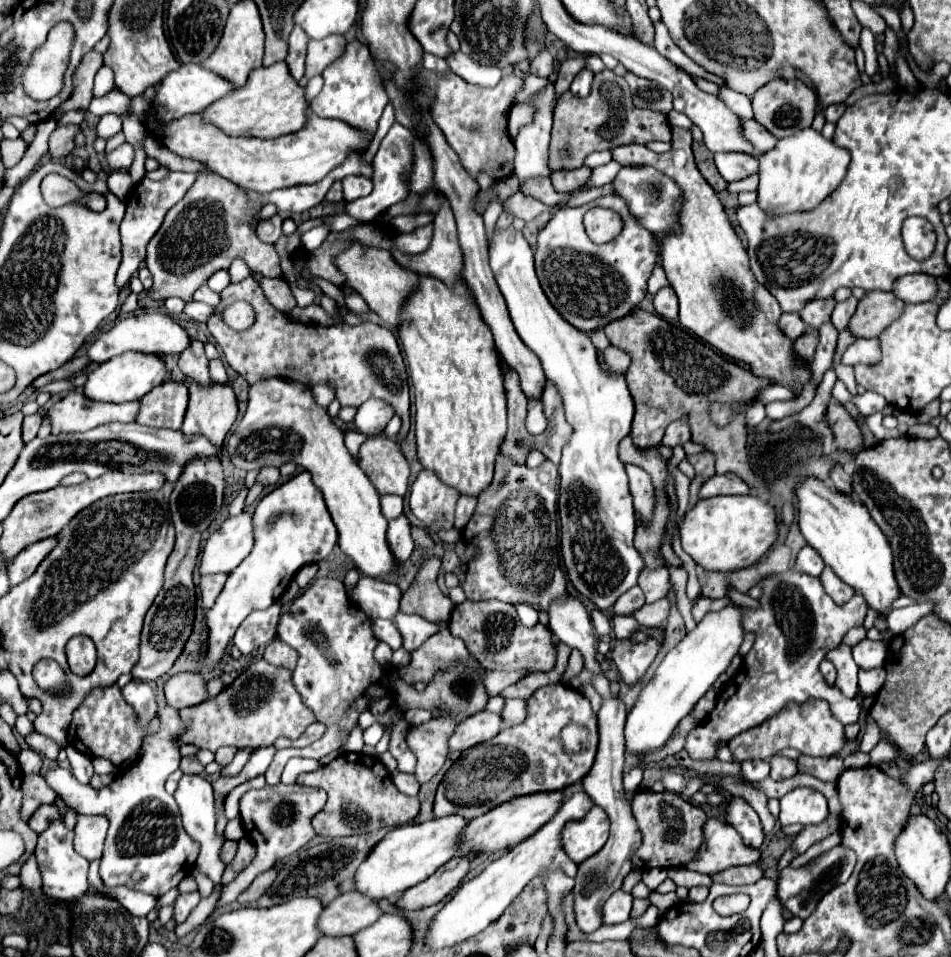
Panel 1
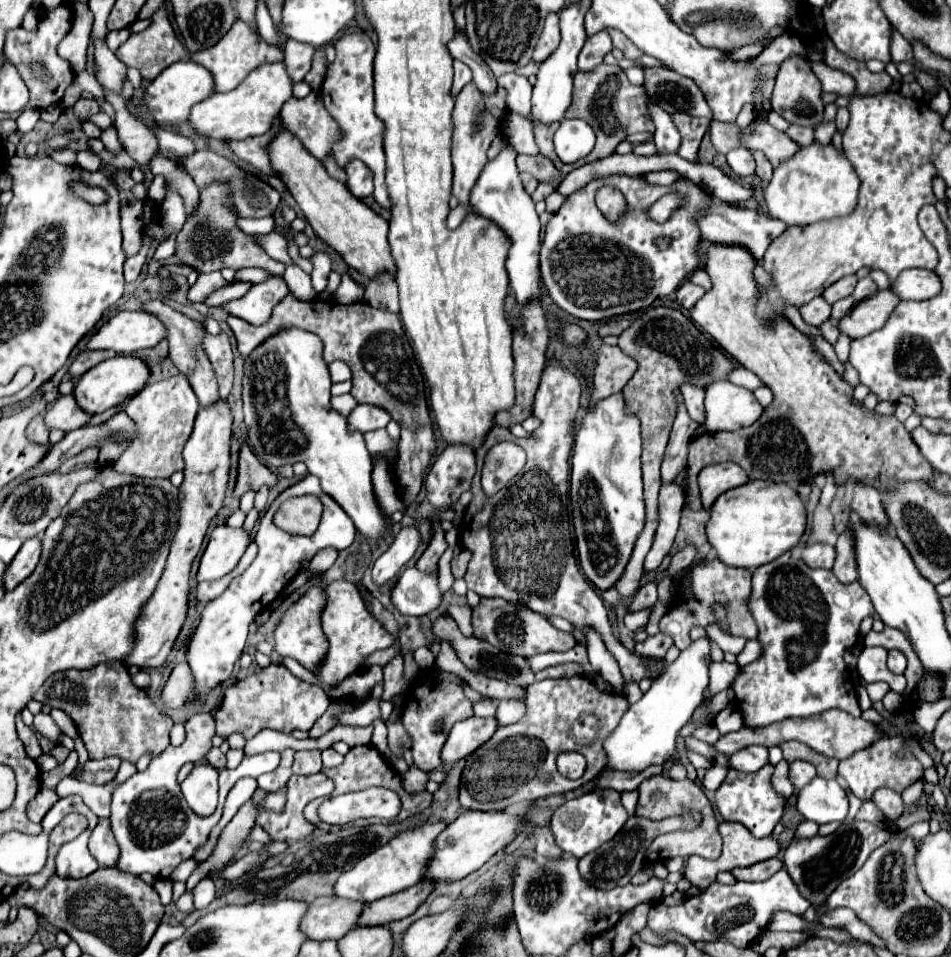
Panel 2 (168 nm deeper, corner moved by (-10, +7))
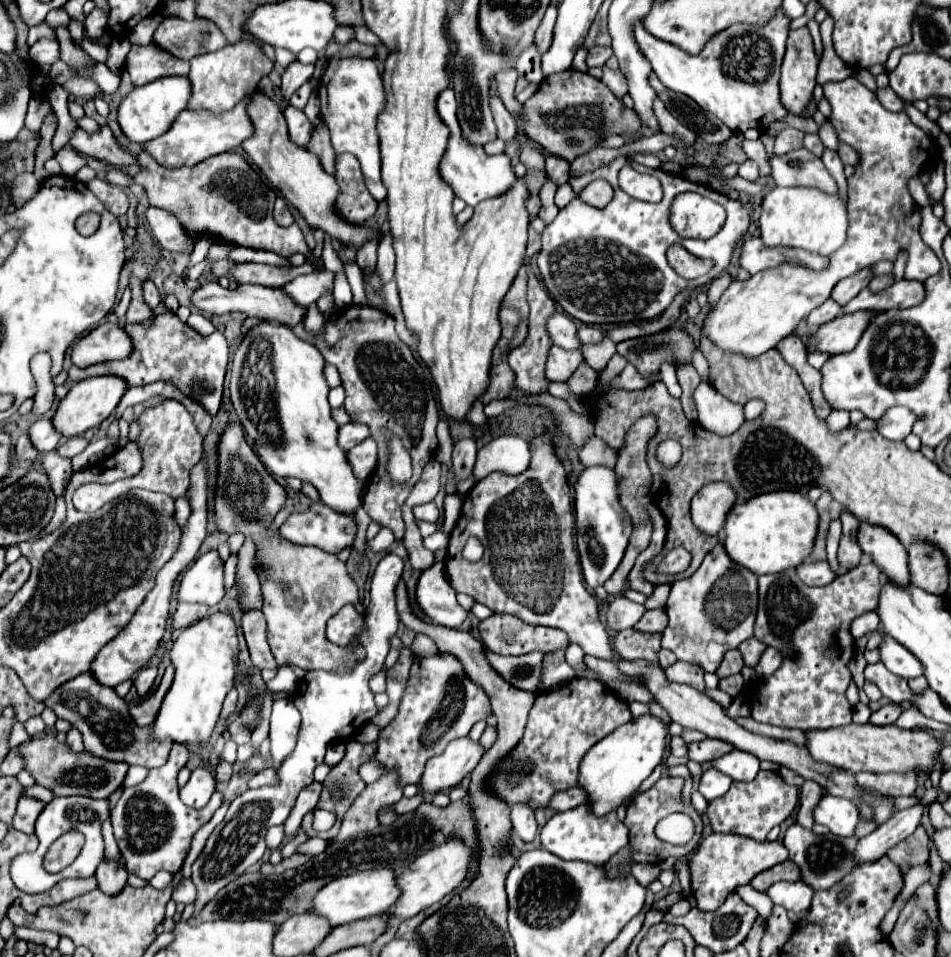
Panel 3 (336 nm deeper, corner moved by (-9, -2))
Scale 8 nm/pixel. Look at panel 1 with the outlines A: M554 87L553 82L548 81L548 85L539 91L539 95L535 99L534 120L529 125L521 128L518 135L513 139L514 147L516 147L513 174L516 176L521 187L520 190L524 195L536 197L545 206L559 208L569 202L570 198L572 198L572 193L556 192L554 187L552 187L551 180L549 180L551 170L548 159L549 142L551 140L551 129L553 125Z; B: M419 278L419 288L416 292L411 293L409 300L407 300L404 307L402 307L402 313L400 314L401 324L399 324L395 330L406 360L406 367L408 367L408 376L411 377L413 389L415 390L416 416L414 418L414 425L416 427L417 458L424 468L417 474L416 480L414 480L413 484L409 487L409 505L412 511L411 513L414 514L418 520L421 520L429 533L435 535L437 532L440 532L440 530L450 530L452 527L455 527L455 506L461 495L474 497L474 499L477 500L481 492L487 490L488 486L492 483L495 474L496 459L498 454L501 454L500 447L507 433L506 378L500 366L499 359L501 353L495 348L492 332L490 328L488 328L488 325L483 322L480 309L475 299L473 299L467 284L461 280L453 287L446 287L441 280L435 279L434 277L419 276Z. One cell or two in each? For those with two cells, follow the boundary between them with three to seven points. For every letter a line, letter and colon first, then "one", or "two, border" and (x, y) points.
A: two, border (548, 177), (535, 178), (520, 186)
B: two, border (424, 469), (430, 469), (445, 485), (452, 487), (460, 495)

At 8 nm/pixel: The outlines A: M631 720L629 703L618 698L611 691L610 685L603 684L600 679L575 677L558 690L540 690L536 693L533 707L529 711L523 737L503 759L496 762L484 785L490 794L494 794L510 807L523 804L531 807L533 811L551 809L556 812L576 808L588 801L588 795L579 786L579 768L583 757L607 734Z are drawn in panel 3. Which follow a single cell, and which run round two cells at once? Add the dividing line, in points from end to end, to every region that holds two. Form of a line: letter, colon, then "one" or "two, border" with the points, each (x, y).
A: two, border (578, 786), (559, 791), (550, 800), (548, 808)

